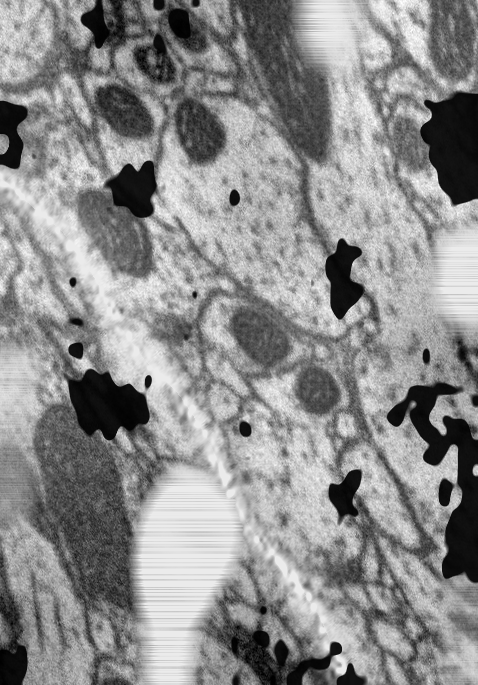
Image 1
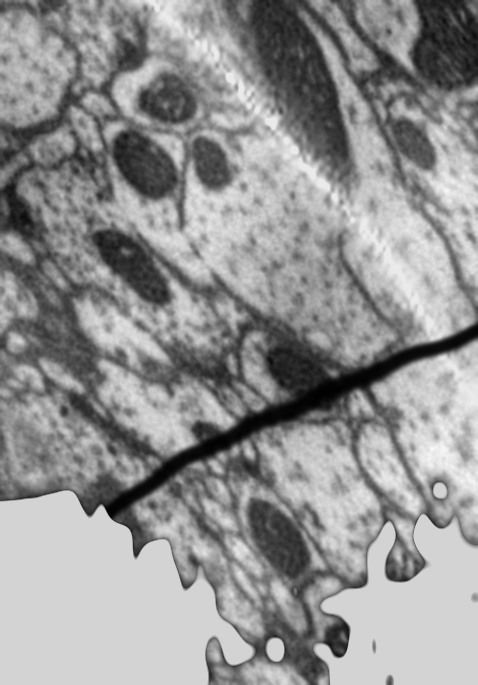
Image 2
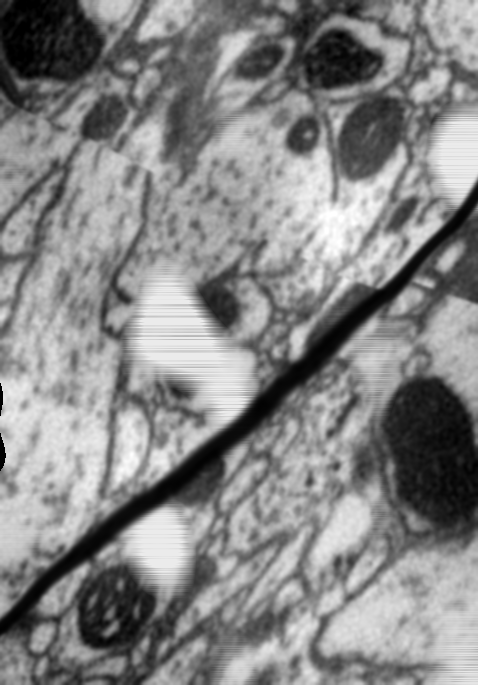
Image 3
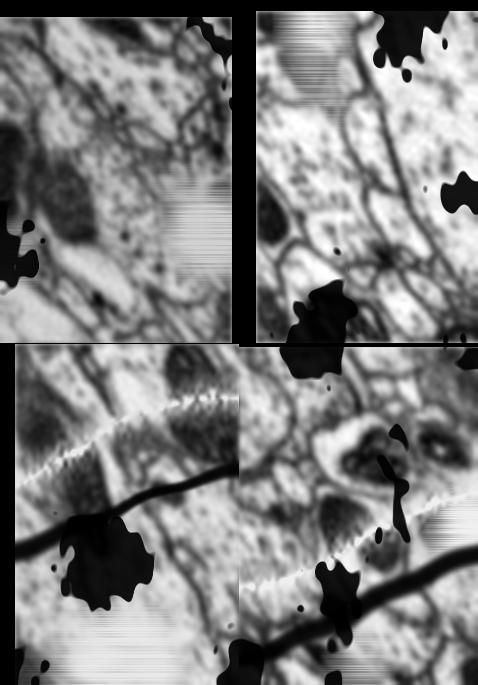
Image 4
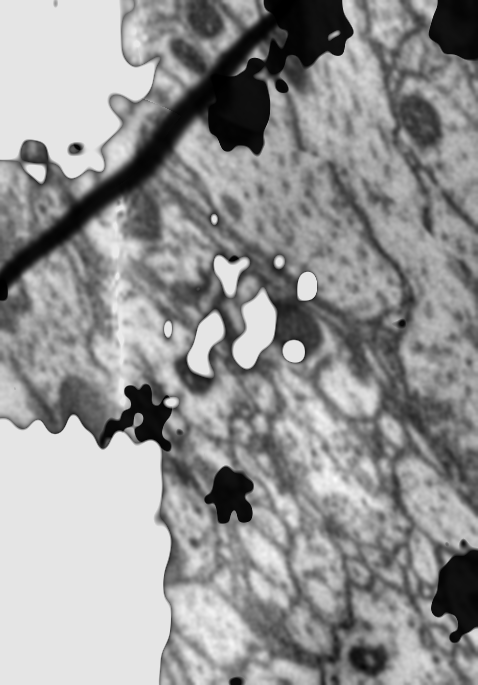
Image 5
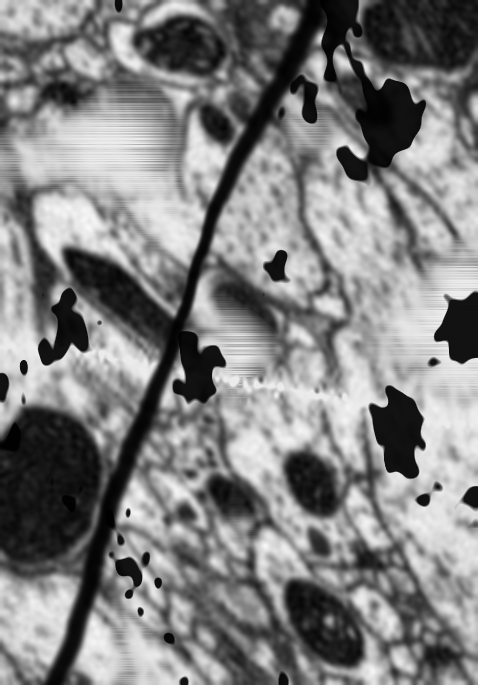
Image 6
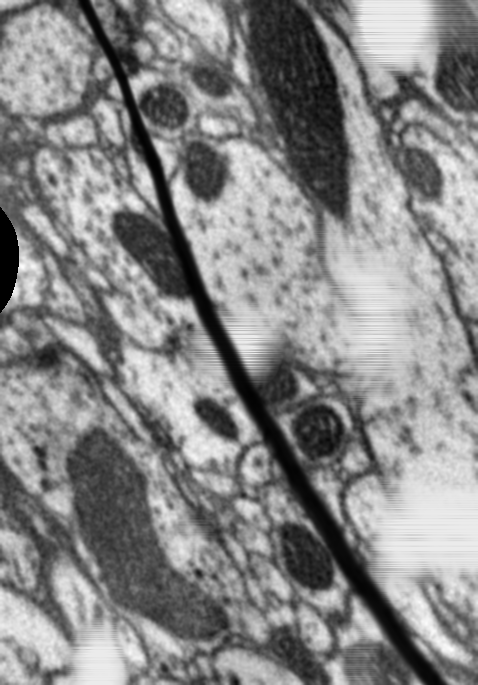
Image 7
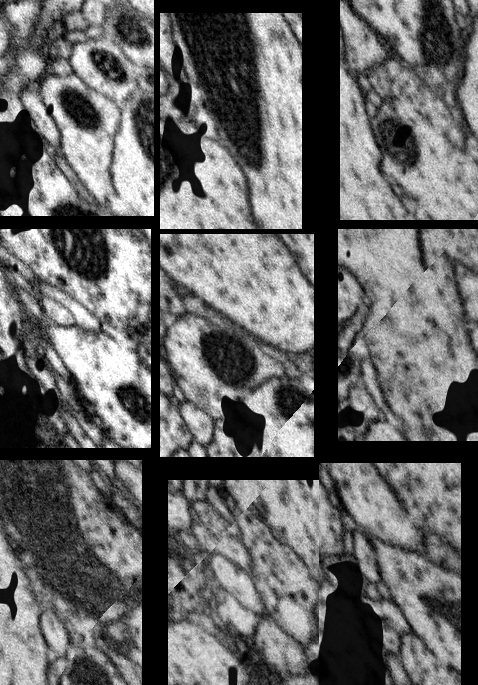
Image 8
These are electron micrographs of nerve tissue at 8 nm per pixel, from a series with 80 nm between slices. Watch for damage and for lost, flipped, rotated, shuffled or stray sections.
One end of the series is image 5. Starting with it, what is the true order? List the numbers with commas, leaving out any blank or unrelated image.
5, 8, 1, 7, 2, 4, 3, 6

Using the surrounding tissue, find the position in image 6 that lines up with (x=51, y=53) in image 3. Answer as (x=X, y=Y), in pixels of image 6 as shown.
(x=423, y=37)

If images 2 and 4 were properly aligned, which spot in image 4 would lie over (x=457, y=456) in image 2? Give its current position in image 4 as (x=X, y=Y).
(x=444, y=140)

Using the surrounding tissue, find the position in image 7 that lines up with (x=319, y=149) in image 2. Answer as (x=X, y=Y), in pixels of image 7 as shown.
(x=326, y=171)

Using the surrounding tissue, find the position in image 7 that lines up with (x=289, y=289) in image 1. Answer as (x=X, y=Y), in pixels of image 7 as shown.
(x=294, y=327)

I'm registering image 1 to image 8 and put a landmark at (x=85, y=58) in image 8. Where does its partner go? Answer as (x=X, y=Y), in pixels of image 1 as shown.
(x=126, y=52)

